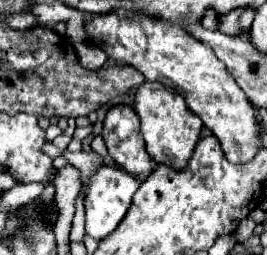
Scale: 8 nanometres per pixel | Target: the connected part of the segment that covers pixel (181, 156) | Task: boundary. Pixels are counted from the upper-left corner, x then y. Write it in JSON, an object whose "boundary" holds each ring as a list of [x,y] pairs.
{"boundary":[[[143,82],[135,94],[133,108],[141,118],[141,132],[149,156],[155,162],[167,164],[171,168],[185,168],[203,128],[203,122],[195,118],[195,114],[187,108],[185,98],[179,96],[179,92],[171,92],[159,82]]]}

